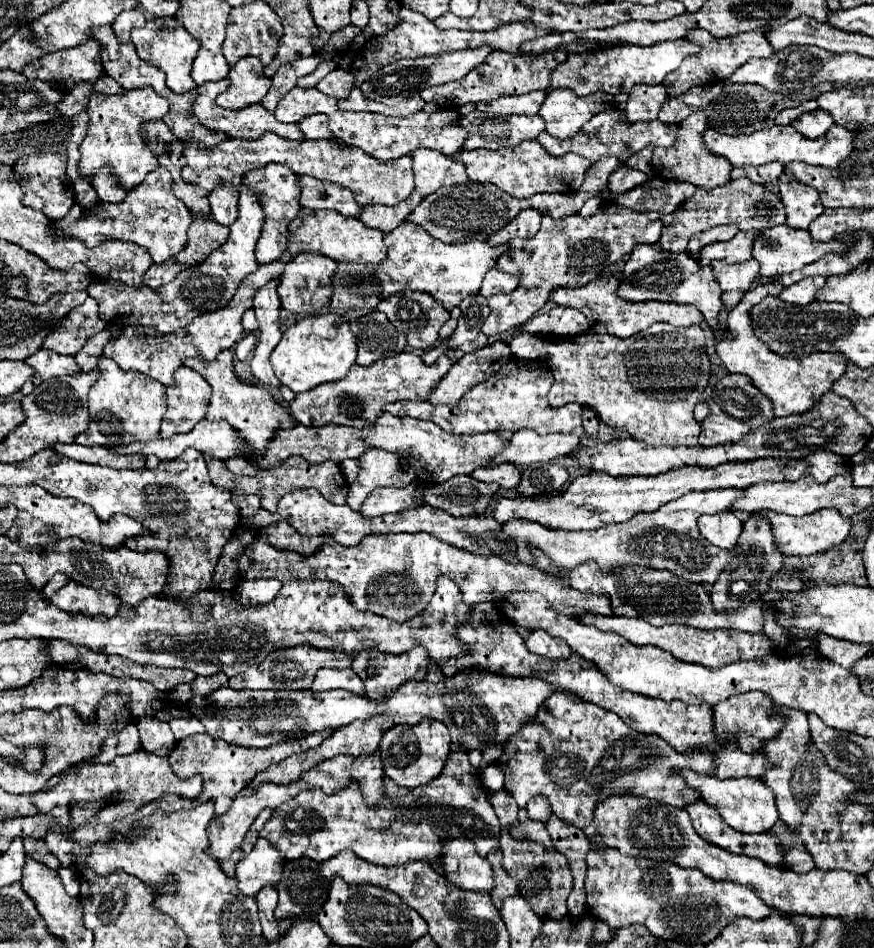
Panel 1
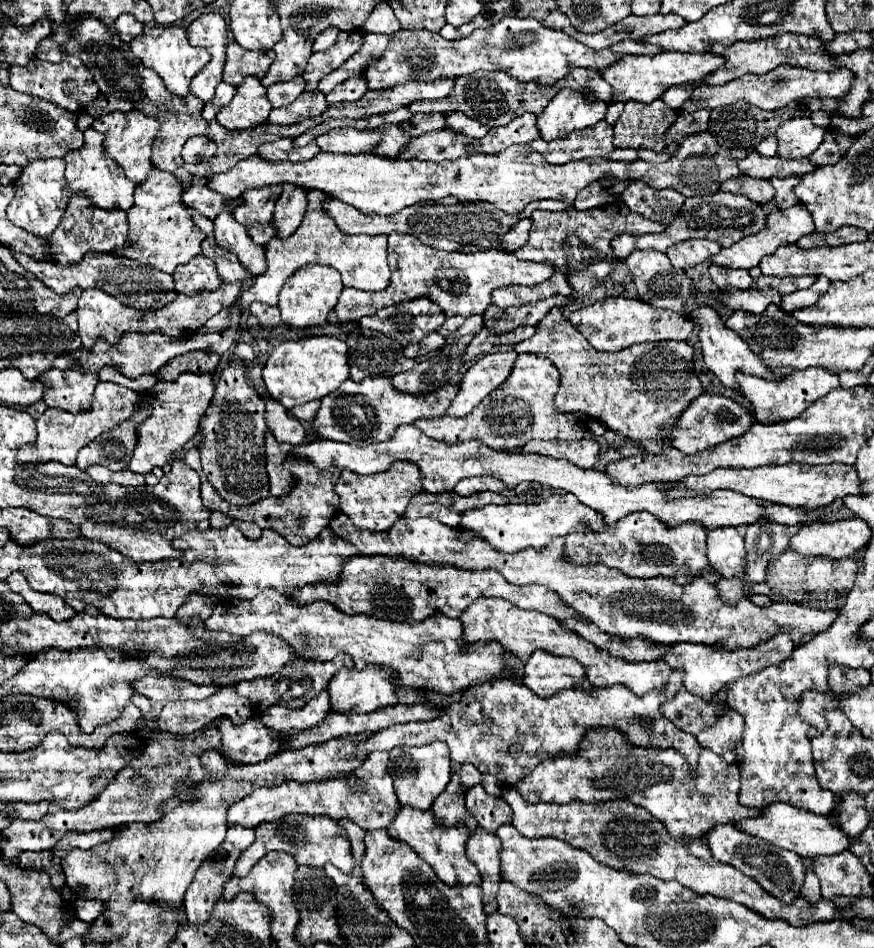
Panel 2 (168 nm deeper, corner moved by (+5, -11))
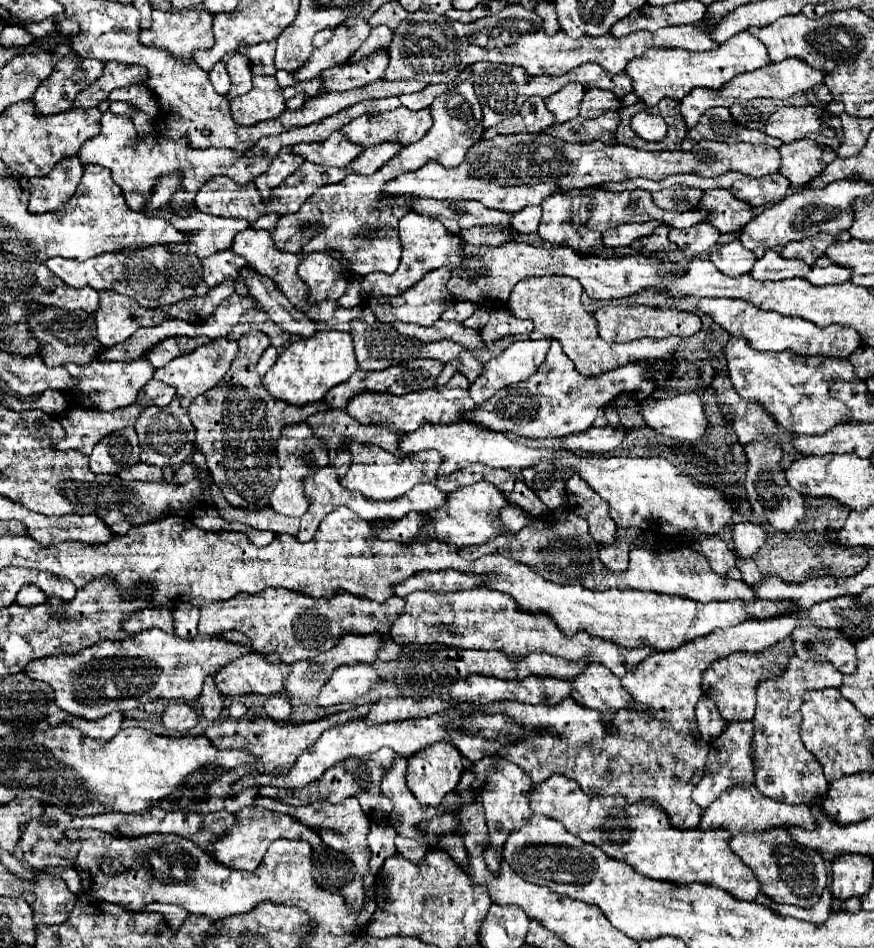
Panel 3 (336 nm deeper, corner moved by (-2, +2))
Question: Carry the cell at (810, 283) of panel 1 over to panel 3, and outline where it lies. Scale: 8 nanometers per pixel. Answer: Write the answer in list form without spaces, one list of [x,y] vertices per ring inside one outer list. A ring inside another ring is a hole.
[[[820,257],[814,263],[810,275],[806,275],[806,279],[814,285],[830,285],[830,283],[846,283],[850,281],[850,275],[852,275],[850,269],[830,261],[828,257]]]

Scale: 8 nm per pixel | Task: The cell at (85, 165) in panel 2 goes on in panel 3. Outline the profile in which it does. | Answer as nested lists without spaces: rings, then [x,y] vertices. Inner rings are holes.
[[[388,97],[388,99],[378,99],[378,101],[362,101],[358,105],[352,105],[350,109],[338,111],[338,115],[322,119],[320,123],[312,123],[308,127],[296,127],[296,129],[290,129],[290,131],[270,137],[270,139],[262,137],[250,151],[230,151],[224,147],[222,149],[214,149],[214,147],[194,149],[194,147],[190,147],[188,139],[172,141],[172,139],[166,139],[158,131],[154,131],[154,135],[142,135],[142,139],[138,139],[138,131],[132,123],[130,115],[114,115],[108,111],[102,115],[100,135],[94,139],[88,139],[82,145],[80,161],[84,165],[96,163],[96,165],[110,169],[112,179],[120,185],[126,205],[132,211],[142,211],[142,207],[146,207],[150,191],[154,189],[154,183],[158,183],[158,175],[170,175],[170,171],[182,171],[182,191],[178,191],[178,195],[174,195],[174,207],[184,207],[184,203],[192,203],[192,207],[196,209],[194,195],[198,193],[198,187],[202,187],[202,183],[206,183],[206,179],[226,175],[226,177],[234,179],[238,185],[250,183],[256,179],[258,173],[268,169],[268,163],[274,159],[274,155],[280,151],[280,147],[298,145],[298,143],[320,143],[320,141],[328,139],[334,131],[340,131],[342,125],[350,123],[358,115],[384,113],[384,111],[392,111],[396,107],[400,107],[398,97]]]

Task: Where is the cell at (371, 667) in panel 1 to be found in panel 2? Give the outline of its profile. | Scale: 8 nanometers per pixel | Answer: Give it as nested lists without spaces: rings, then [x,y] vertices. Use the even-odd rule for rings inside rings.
[[[343,668],[339,670],[329,686],[327,686],[329,694],[331,694],[331,710],[337,712],[357,712],[357,714],[367,714],[367,712],[375,712],[383,706],[395,706],[397,700],[397,684],[395,684],[395,672],[387,672],[387,668]]]

